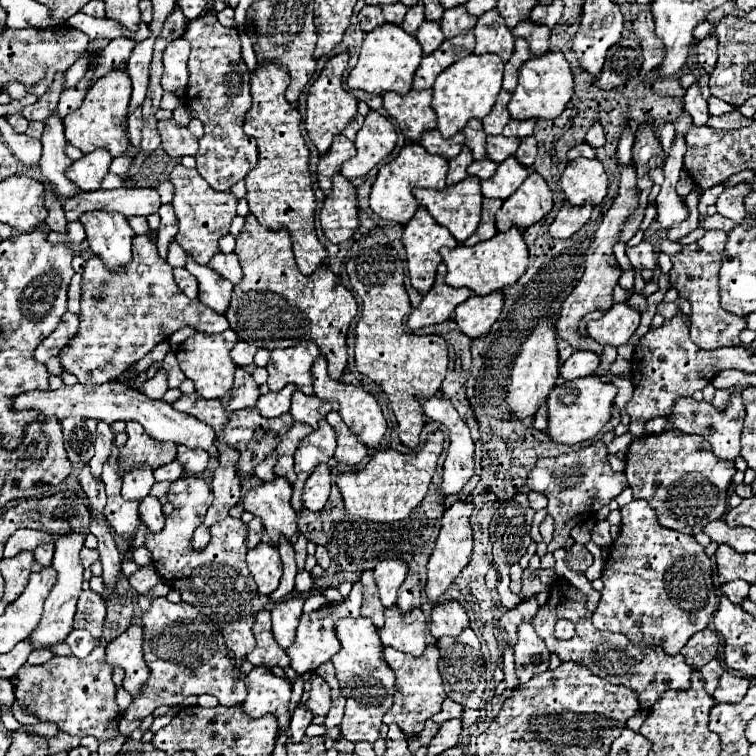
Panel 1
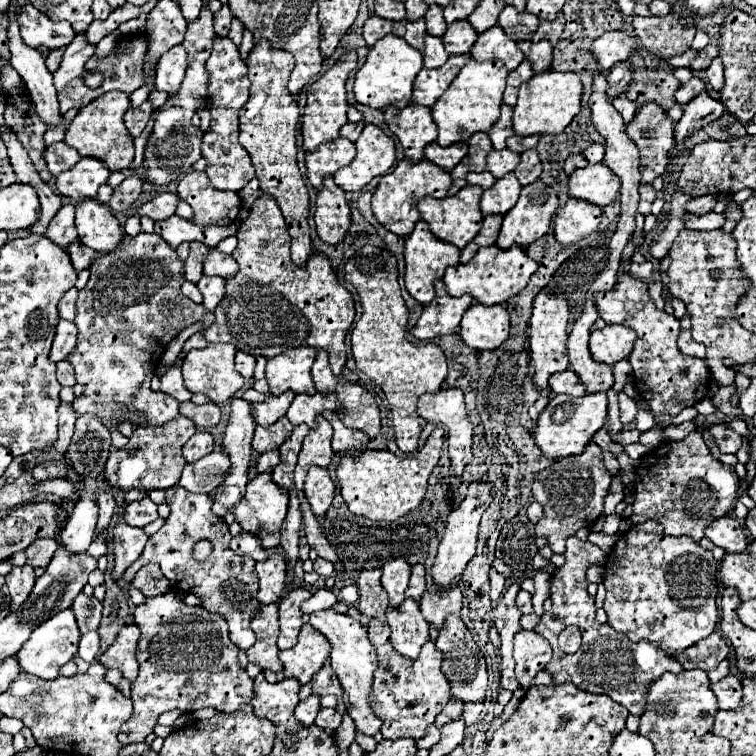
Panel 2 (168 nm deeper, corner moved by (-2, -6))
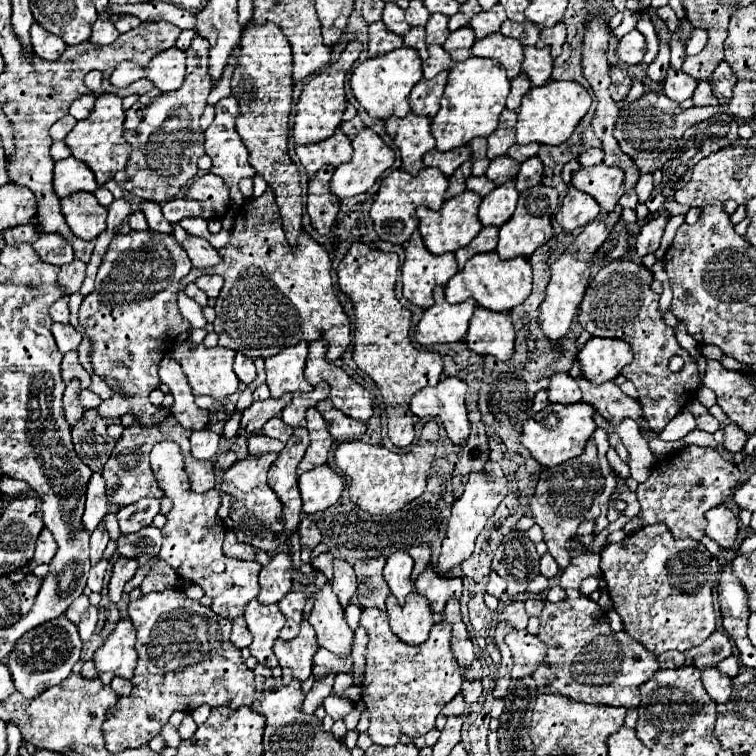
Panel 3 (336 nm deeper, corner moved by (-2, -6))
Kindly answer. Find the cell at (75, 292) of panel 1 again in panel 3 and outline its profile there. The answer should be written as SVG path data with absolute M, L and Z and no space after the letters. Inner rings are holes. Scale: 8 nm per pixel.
M61 296L53 306L51 306L51 318L53 322L69 322L69 296Z

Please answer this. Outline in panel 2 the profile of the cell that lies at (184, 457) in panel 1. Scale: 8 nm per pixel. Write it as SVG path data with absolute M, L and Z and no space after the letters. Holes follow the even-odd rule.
M201 430L201 432L195 432L195 434L187 440L187 444L183 446L183 456L187 458L187 462L197 462L199 458L211 454L213 448L215 448L215 444L213 444L211 432Z

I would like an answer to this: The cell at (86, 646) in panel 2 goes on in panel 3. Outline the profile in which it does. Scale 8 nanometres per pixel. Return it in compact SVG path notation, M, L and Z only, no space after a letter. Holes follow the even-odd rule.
M91 606L87 610L87 616L83 616L81 622L79 622L79 626L77 626L83 642L89 642L91 640L91 636L95 634L95 626L97 626L97 608Z

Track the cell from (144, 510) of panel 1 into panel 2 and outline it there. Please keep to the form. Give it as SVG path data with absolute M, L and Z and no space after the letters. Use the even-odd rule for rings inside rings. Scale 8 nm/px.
M145 496L143 500L137 500L137 502L131 502L125 506L125 522L129 526L137 526L137 528L143 528L147 526L149 522L155 522L157 518L157 504L149 500L149 496Z

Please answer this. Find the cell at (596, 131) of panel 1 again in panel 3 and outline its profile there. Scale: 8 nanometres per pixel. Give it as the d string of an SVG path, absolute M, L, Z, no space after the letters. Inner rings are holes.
M587 150L579 156L581 166L595 166L599 162L603 162L603 150Z

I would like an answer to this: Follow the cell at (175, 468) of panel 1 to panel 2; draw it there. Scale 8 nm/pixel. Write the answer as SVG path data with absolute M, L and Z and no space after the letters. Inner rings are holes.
M215 450L207 456L203 456L201 460L187 464L183 468L179 486L187 488L189 492L197 492L197 494L211 494L217 486L223 484L227 472L229 472L231 460L225 452Z

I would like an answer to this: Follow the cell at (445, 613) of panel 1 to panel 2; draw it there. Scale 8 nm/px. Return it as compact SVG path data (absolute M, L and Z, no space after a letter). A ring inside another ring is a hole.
M455 586L455 588L449 588L449 590L427 590L421 600L421 612L425 616L425 620L437 628L443 626L445 618L449 614L461 614L461 590Z

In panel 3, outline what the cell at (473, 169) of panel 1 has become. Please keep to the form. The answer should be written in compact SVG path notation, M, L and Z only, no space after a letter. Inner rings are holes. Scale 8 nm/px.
M469 176L467 178L467 190L477 192L479 196L489 194L495 188L495 184L491 180L487 180L487 176Z

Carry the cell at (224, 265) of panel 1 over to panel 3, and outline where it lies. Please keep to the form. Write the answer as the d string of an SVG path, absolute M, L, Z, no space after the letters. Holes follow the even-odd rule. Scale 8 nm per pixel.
M191 236L191 238L187 238L183 242L183 248L185 248L185 252L191 258L195 268L213 268L213 266L217 266L221 262L219 252L203 238Z

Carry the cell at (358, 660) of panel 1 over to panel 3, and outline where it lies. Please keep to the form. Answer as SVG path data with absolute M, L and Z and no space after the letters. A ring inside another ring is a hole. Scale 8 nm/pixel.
M329 584L315 596L313 610L309 614L309 624L317 632L319 646L327 648L329 652L347 658L353 650L353 630L347 624L343 614L343 606L339 606L339 598L331 590Z

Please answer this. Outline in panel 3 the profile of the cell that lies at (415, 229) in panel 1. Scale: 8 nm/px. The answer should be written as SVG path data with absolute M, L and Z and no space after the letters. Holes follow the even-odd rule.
M415 230L405 246L405 264L401 268L403 296L419 308L429 308L433 304L433 288L437 284L445 286L447 280L457 272L457 260L453 252L435 256L429 252Z

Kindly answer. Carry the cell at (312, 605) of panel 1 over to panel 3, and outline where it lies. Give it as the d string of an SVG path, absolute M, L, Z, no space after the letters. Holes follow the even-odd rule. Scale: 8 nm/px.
M350 603L345 609L345 617L349 627L355 632L359 625L362 610L355 604Z

